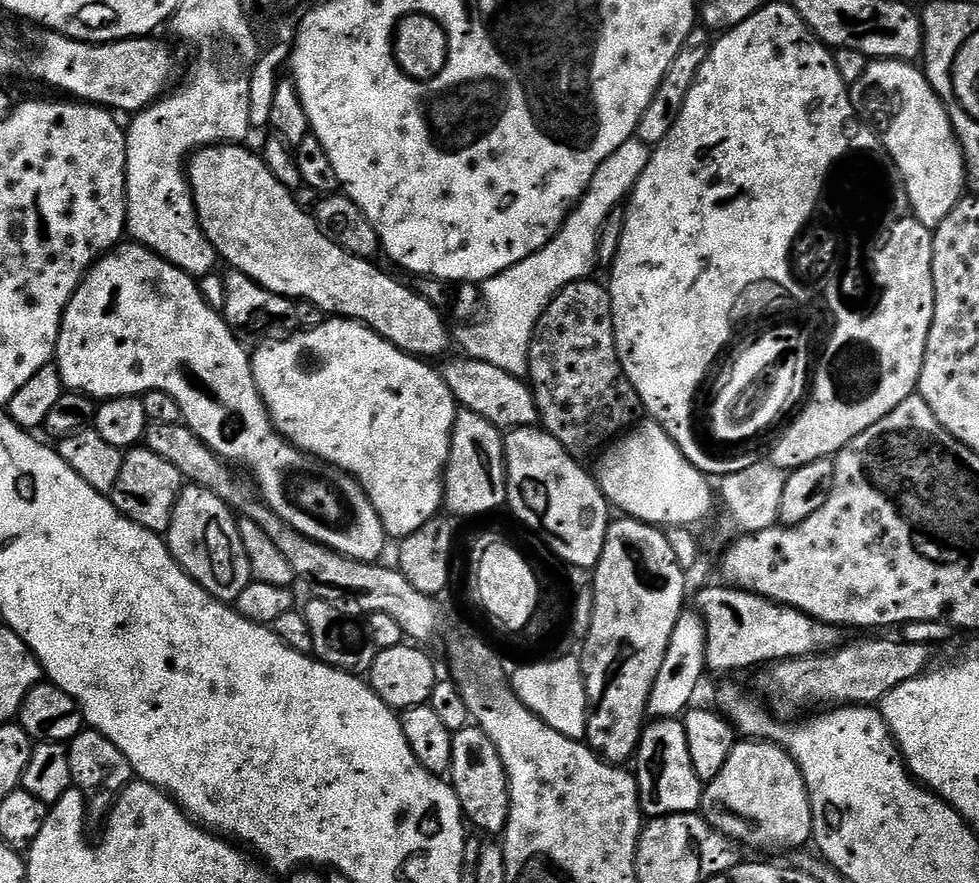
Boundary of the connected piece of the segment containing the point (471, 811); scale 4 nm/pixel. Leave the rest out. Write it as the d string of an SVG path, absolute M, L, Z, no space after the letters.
M469 726L452 734L452 766L450 783L456 792L465 821L472 824L481 833L503 833L510 814L510 794L508 793L508 775L494 750L494 742L478 726Z

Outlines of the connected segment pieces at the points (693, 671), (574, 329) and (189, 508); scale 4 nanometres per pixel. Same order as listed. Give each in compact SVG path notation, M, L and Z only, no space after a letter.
M695 610L680 613L674 626L674 634L670 634L670 646L666 650L666 658L662 658L662 670L658 670L658 678L654 678L654 690L650 690L648 699L648 716L657 720L670 720L683 717L696 696L696 687L706 673L706 634L704 620Z
M595 279L579 280L570 286L566 286L561 290L550 302L550 306L542 314L539 324L536 326L536 335L532 337L532 345L528 351L528 374L527 383L530 385L536 405L540 411L539 423L545 432L551 434L554 438L558 438L558 442L562 442L562 446L572 456L577 458L585 458L593 452L599 453L609 442L617 439L625 430L631 429L637 423L638 417L641 415L640 399L634 390L634 386L630 382L630 378L626 378L626 374L620 365L620 359L616 353L616 335L614 334L614 322L612 321L612 299L608 293L607 287L603 283L595 284Z
M195 486L180 489L166 533L166 543L172 557L214 598L234 602L253 581L237 517L228 504L210 494L210 490Z

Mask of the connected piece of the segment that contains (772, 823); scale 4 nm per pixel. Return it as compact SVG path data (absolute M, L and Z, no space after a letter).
M744 738L732 747L730 758L726 758L722 770L704 784L698 812L712 829L726 834L745 849L761 848L764 852L776 852L779 848L800 848L807 840L809 843L813 839L812 807L802 770L798 770L794 758L790 758L785 748L767 740Z

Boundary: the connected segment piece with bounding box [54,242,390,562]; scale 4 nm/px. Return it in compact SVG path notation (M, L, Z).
M124 242L115 250L105 252L93 264L91 270L84 275L83 282L74 290L60 323L60 337L56 343L54 363L56 369L60 372L65 389L71 390L73 393L89 396L96 402L113 400L119 396L141 397L146 392L170 394L174 398L174 402L178 402L183 423L187 424L190 430L194 430L194 434L198 434L198 438L202 438L202 442L206 442L206 446L213 448L225 461L233 462L232 460L237 460L238 463L245 464L256 475L256 484L260 487L258 489L259 495L264 503L271 508L272 512L278 514L278 518L282 518L287 524L294 526L294 530L306 534L306 538L330 546L330 550L334 550L338 554L349 556L355 560L379 561L383 557L380 555L383 554L384 547L390 543L390 537L385 532L382 526L382 518L378 518L378 510L374 510L366 490L362 490L360 483L349 472L344 472L324 460L318 460L315 456L309 456L301 448L295 448L295 446L288 443L276 431L271 418L268 417L268 407L264 405L264 399L260 396L258 386L254 382L249 349L244 348L247 347L236 339L236 333L229 328L223 315L204 301L200 293L200 285L193 277L187 276L183 270L176 268L170 262L166 262L159 254L151 252L144 245L135 242Z

